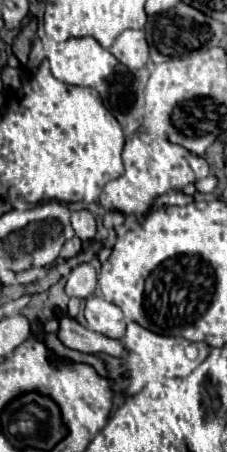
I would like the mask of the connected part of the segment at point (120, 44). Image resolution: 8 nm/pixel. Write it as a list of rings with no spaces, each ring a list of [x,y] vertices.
[[[125,30],[111,46],[111,52],[129,70],[143,68],[149,60],[149,46],[143,30]]]

